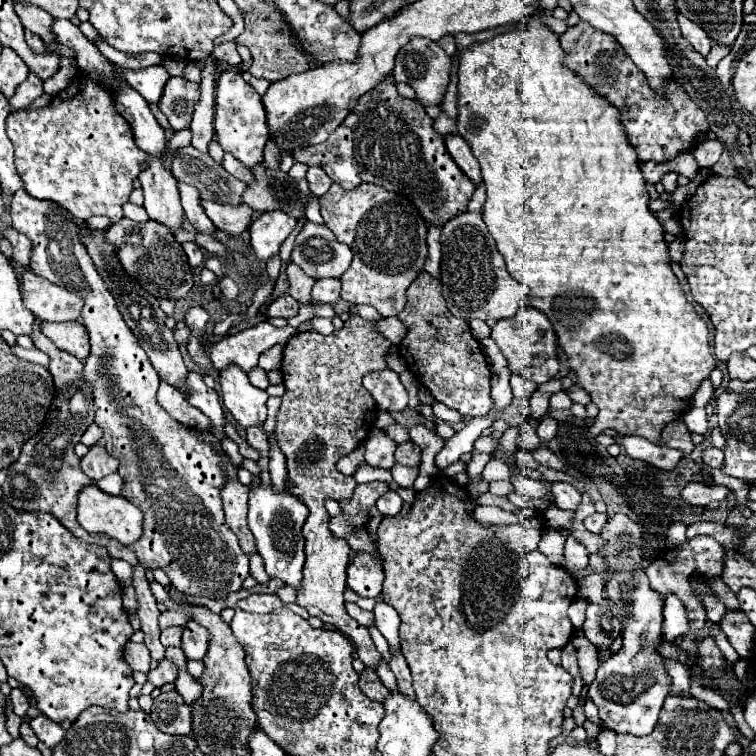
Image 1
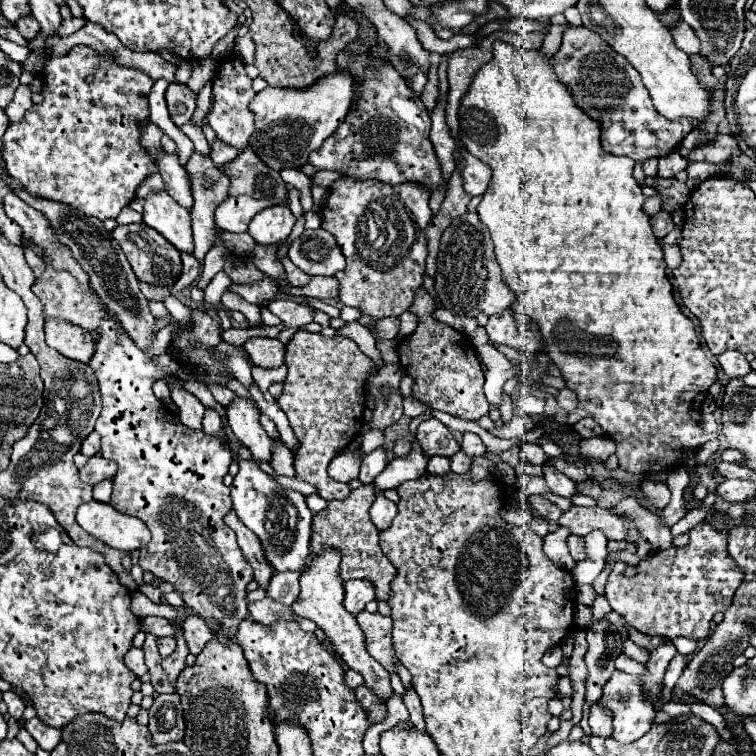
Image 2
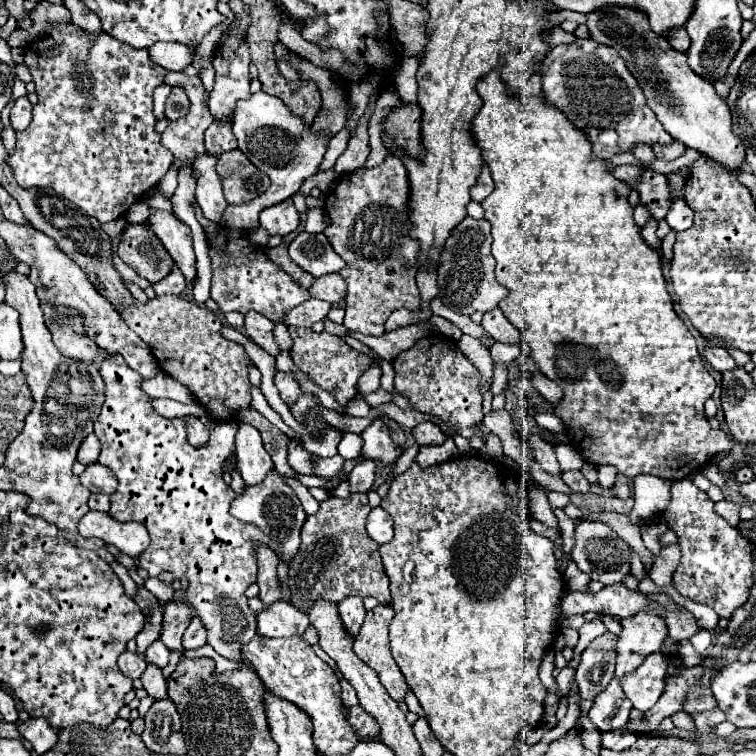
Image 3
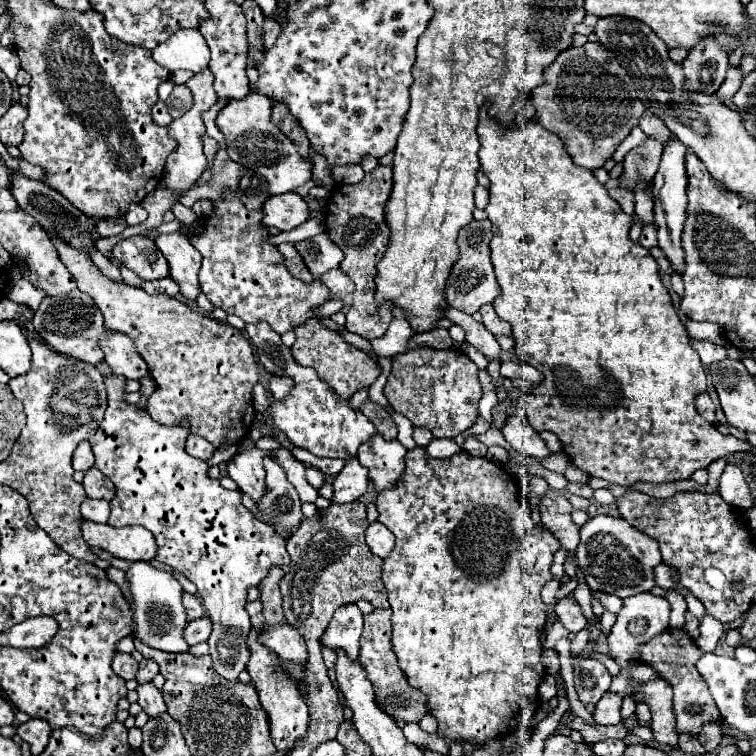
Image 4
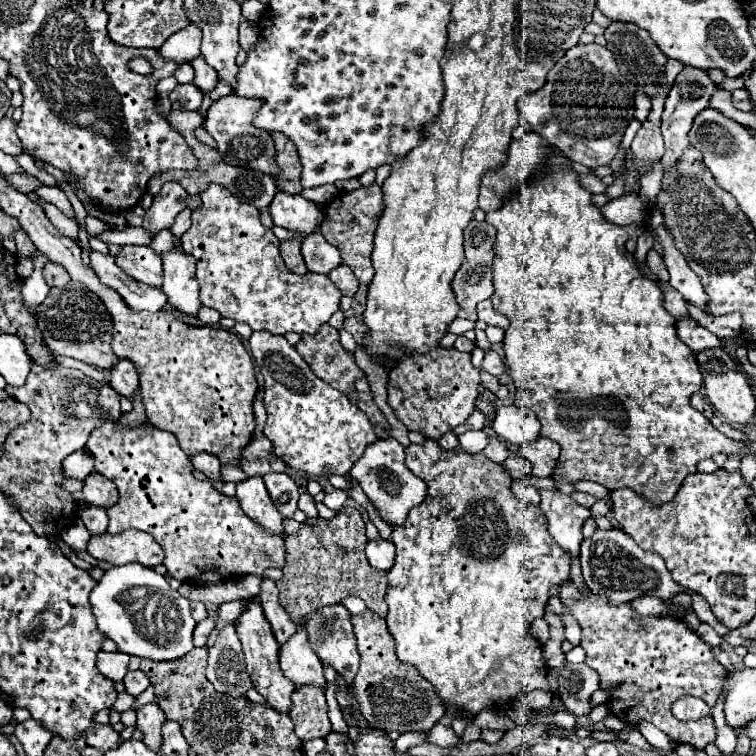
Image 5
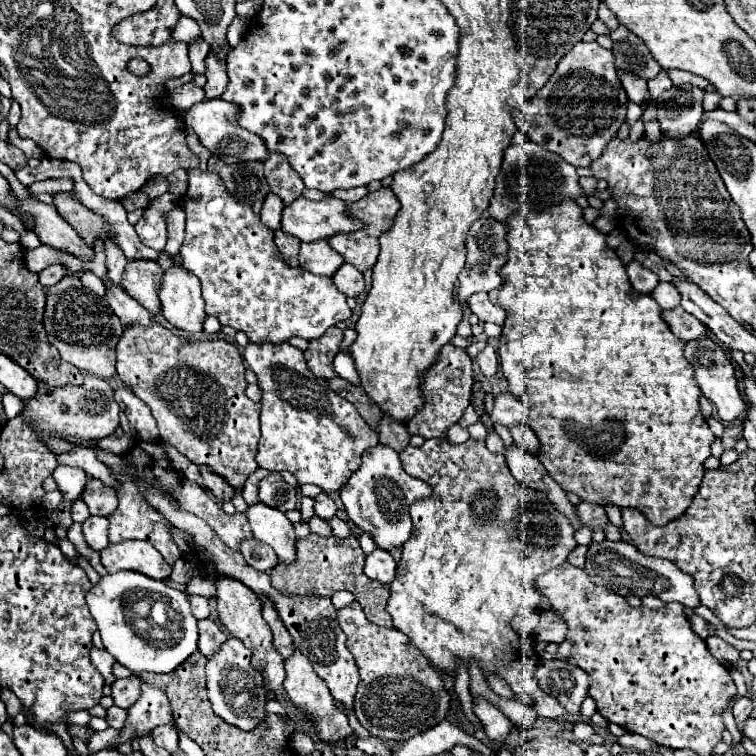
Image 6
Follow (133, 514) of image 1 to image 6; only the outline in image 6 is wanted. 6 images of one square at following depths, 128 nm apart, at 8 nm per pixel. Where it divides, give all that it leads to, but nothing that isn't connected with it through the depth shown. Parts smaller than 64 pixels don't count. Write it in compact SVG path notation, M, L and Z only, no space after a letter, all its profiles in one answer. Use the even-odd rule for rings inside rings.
M124 540L120 544L108 544L104 552L100 552L102 564L108 572L118 570L136 570L156 580L166 580L172 568L162 560L160 552L152 548L146 540Z

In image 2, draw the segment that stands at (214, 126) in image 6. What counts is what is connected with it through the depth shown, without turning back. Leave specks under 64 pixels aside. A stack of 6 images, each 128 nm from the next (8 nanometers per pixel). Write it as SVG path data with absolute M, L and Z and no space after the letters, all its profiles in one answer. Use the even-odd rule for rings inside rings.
M332 72L324 80L318 80L312 88L264 88L250 102L250 110L256 114L256 130L250 138L250 148L264 158L270 168L300 168L308 162L308 154L322 146L322 142L344 122L350 102L354 98L354 80L346 72ZM238 196L238 198L226 198L218 208L216 208L216 226L228 232L248 232L250 220L264 208L272 206L272 200L254 200L248 196Z

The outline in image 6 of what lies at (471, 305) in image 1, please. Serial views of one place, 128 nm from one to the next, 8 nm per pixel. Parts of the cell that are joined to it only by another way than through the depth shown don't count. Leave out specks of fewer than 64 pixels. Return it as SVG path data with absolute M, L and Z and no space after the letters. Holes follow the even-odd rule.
M486 218L486 220L476 220L468 232L466 238L466 266L462 268L462 272L458 274L458 300L460 300L460 308L462 308L463 319L458 325L457 334L468 337L472 334L469 318L472 316L472 310L468 306L468 298L476 292L490 292L502 286L502 278L498 274L498 268L506 262L506 226L502 222L496 222L494 218Z

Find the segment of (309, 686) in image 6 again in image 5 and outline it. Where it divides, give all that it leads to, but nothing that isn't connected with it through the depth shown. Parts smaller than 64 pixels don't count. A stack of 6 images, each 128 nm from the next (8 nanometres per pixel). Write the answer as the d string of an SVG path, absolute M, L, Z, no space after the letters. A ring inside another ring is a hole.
M298 628L296 634L284 646L280 646L280 666L284 676L290 678L296 688L302 684L326 686L320 658L316 652L312 652L308 634L302 628Z

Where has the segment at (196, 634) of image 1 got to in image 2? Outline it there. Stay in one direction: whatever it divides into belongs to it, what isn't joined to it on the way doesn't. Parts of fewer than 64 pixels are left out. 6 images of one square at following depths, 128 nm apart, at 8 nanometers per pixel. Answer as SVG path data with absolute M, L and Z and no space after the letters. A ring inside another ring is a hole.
M186 618L184 624L182 624L182 632L184 632L184 638L186 638L186 644L190 648L190 654L198 656L198 652L210 642L212 638L212 630L208 628L208 624L202 620L202 618Z

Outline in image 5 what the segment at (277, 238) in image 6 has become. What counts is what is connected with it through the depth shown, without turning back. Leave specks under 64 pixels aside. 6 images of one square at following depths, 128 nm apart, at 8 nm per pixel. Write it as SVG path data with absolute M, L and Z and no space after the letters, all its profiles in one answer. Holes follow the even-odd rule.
M288 240L280 244L280 254L286 262L286 266L294 272L294 274L306 274L308 268L304 264L302 252L300 252L300 242L298 240Z

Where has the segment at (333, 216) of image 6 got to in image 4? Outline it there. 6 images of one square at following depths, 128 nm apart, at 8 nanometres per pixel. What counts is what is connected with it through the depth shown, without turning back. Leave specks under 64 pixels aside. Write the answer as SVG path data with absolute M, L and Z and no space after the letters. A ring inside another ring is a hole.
M286 192L284 196L272 196L262 206L262 224L266 228L278 228L280 232L288 232L302 222L308 220L308 204L294 192Z

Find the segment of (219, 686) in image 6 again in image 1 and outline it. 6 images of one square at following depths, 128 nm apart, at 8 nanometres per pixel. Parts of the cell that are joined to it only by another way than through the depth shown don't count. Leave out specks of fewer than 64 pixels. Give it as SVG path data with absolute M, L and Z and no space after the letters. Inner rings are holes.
M18 190L16 196L12 196L10 216L14 228L26 234L34 244L30 270L54 284L76 292L84 300L80 320L88 330L92 344L90 356L84 360L84 380L92 384L94 392L94 422L104 430L102 444L106 446L108 454L120 460L118 474L124 478L122 496L144 512L144 532L140 540L132 546L136 558L144 568L162 568L168 574L170 584L182 594L224 598L228 592L240 590L244 578L250 574L248 556L242 552L236 534L226 526L224 520L220 484L226 482L226 474L218 468L220 456L210 444L194 436L184 424L174 420L158 404L156 390L160 378L156 376L156 370L152 368L146 352L140 348L136 336L120 316L112 292L108 292L108 286L104 286L102 276L96 272L96 266L92 264L92 258L88 256L88 250L80 240L80 228L76 220L68 212L64 212L60 204L50 200L36 200L24 190Z

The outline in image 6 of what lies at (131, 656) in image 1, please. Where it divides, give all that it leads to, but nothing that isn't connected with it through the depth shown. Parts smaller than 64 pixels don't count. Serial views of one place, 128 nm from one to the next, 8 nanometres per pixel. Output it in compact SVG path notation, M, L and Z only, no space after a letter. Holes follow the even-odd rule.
M92 648L90 650L90 660L92 660L92 666L102 674L102 678L110 686L116 680L116 676L112 674L112 666L114 666L116 660L112 660L112 656L108 656L108 652L98 650L98 648Z

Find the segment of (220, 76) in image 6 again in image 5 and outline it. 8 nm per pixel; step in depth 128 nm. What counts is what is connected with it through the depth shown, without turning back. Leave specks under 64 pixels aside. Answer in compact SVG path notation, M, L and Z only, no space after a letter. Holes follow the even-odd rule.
M220 82L220 84L218 84L218 86L214 88L214 90L212 90L212 92L208 92L208 96L204 96L204 102L202 102L202 106L200 106L200 110L198 110L198 112L200 112L200 116L204 116L204 112L206 112L208 108L210 108L210 104L212 104L212 102L216 102L216 100L220 100L222 96L228 96L230 92L232 92L232 88Z

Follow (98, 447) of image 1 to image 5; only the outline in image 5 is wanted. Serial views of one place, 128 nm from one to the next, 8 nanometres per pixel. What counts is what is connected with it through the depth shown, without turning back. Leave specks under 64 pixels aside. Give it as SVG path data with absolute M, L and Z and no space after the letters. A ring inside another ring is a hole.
M92 472L84 480L82 492L84 492L84 498L86 498L88 504L96 504L96 506L104 506L104 508L110 508L118 500L116 484L110 482L106 476L98 474L98 472Z

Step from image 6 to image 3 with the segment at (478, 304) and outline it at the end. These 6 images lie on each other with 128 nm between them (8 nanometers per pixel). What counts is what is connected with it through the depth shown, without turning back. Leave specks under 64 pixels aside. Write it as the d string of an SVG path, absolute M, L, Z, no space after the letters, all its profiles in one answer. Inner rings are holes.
M494 308L494 310L490 310L490 312L484 314L482 328L484 328L496 342L520 346L520 332L504 318L504 314L500 312L500 308Z

